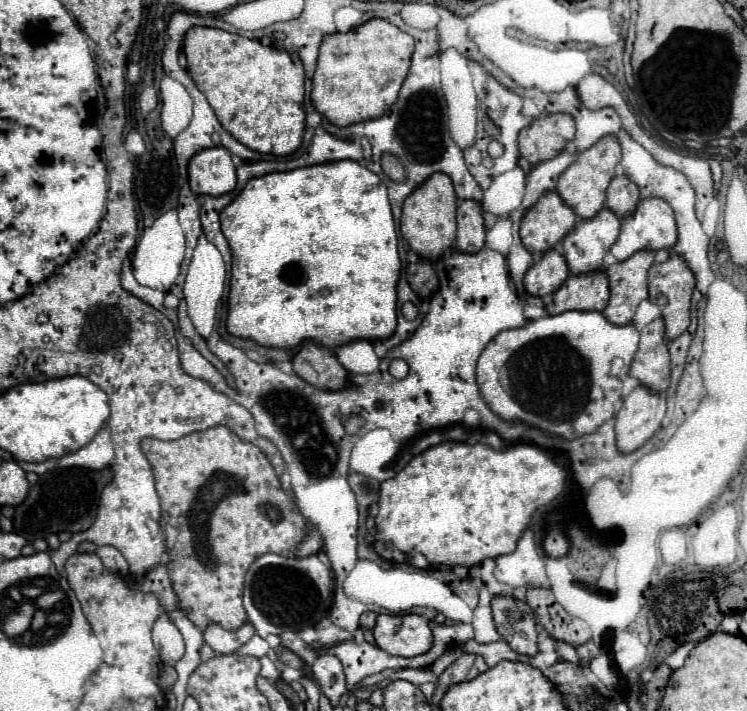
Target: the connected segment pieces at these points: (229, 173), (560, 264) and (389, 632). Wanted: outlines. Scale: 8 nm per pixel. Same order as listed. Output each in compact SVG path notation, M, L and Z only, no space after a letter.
M207 148L189 160L189 184L195 194L221 196L235 188L235 166L227 148Z
M555 248L547 250L539 262L535 262L525 276L525 290L533 296L547 296L553 294L563 280L569 276L569 266Z
M379 614L373 628L375 642L393 656L419 656L431 648L429 622L419 614Z

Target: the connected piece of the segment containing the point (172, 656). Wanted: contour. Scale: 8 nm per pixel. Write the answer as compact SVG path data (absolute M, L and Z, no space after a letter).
M161 612L159 620L153 626L153 642L163 664L173 666L185 652L183 638L179 636L179 630L175 628L175 624L171 624L167 612Z

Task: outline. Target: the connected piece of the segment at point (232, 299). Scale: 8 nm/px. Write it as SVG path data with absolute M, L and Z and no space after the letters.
M337 160L313 164L289 172L271 172L265 176L251 178L239 196L221 212L221 228L231 246L233 268L231 268L231 292L229 292L229 314L227 330L233 336L249 338L261 346L279 346L293 348L303 340L321 342L327 348L337 348L353 340L377 340L387 338L395 332L397 326L397 296L395 286L399 280L399 254L397 254L397 234L393 224L393 214L387 198L387 186L375 176L369 168L357 164L355 160Z

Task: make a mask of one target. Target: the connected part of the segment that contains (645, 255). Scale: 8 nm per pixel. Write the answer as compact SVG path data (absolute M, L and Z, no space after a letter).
M639 250L631 258L607 268L611 298L603 310L613 324L627 324L633 320L637 304L647 298L647 272L655 260L655 252Z

